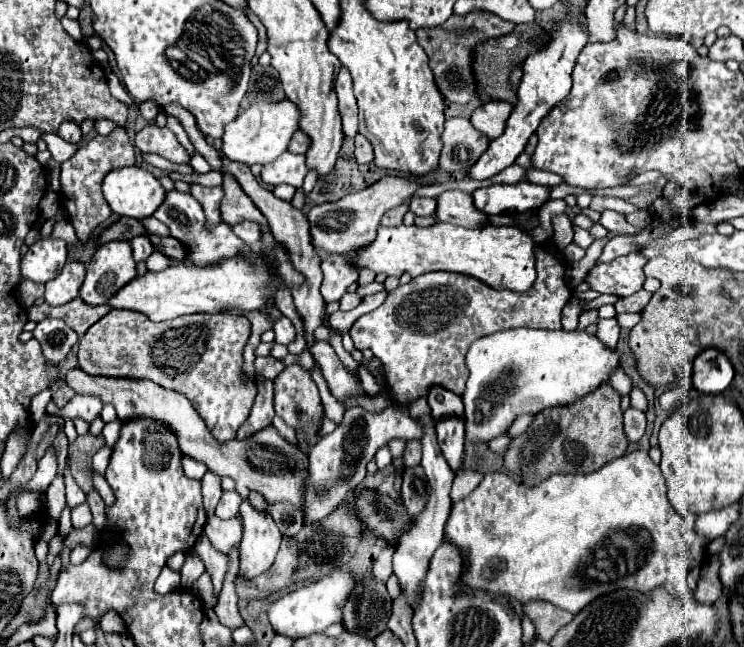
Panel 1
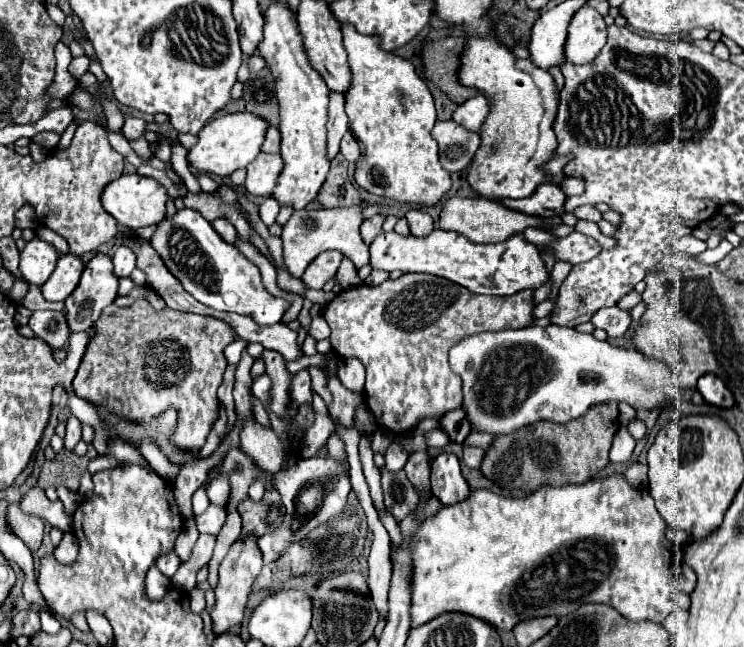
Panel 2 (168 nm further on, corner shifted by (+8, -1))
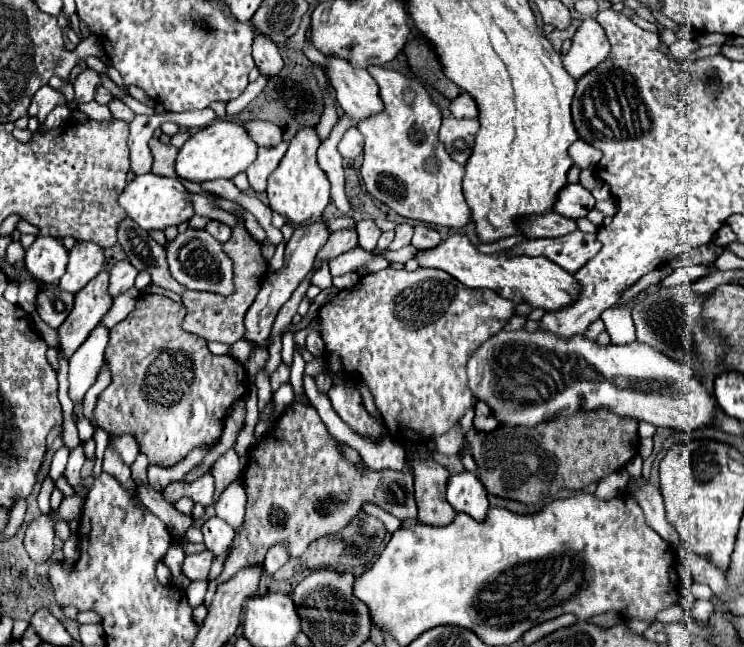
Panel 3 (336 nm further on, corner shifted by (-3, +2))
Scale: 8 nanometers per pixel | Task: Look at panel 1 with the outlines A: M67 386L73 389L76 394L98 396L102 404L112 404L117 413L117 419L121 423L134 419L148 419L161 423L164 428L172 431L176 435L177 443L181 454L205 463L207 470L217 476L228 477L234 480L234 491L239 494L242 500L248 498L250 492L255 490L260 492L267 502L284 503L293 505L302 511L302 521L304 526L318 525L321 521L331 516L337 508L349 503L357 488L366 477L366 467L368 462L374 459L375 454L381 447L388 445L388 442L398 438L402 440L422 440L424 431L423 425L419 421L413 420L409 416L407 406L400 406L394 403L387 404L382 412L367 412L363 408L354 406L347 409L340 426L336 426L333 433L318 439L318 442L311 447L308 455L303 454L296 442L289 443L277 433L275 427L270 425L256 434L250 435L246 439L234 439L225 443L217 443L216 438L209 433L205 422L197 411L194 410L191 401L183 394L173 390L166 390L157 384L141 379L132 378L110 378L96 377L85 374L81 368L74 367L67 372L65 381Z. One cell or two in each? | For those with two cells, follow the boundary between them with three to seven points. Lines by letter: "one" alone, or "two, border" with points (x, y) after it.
A: two, border (308, 455), (306, 479), (303, 482), (302, 510)

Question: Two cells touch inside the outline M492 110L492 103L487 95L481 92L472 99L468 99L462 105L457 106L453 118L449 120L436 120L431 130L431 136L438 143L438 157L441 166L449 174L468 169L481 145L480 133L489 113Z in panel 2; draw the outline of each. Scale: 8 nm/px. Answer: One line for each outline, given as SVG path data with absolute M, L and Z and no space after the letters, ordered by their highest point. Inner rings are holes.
M479 92L472 99L458 105L452 119L465 127L465 129L480 135L491 110L492 103L490 99L487 98L487 95Z
M452 118L436 120L431 136L438 143L441 166L449 174L468 169L481 145L479 134L465 129Z

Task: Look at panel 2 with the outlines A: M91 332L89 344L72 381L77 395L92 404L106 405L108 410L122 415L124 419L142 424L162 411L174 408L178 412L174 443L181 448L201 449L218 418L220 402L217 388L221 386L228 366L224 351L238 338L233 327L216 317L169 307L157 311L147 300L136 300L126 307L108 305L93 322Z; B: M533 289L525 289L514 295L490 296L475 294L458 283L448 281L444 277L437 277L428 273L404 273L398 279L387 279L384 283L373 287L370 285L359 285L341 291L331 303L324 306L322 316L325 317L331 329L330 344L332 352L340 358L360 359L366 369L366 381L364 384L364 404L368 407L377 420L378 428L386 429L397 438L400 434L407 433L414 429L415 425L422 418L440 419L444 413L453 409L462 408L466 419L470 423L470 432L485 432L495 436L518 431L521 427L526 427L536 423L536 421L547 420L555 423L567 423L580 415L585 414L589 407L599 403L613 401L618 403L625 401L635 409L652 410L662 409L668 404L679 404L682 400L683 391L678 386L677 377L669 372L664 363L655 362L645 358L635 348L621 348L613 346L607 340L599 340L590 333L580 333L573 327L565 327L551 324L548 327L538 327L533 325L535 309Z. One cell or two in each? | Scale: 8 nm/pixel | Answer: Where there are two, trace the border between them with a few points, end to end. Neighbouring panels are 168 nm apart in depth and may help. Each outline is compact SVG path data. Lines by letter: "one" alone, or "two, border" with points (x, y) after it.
A: one
B: two, border (532, 325), (477, 332), (465, 336), (448, 351), (448, 365), (461, 381), (462, 407)

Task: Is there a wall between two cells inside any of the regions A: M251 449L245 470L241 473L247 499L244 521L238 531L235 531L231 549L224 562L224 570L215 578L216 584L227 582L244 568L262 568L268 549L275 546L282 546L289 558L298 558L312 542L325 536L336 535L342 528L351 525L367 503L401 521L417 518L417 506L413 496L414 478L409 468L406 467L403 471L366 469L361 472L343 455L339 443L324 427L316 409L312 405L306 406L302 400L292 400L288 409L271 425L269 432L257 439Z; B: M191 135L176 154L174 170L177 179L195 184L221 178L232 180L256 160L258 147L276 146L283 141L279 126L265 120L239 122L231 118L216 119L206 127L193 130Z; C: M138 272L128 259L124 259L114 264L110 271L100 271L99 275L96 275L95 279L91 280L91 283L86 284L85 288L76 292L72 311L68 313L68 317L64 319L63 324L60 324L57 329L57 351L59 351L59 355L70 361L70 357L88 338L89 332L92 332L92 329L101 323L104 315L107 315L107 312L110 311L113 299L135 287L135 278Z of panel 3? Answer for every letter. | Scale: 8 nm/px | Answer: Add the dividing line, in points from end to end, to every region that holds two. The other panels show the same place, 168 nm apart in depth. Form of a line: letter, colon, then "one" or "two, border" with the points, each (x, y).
A: one
B: two, border (243, 122), (243, 130), (258, 146)
C: two, border (109, 271), (106, 289), (108, 296), (112, 299)

